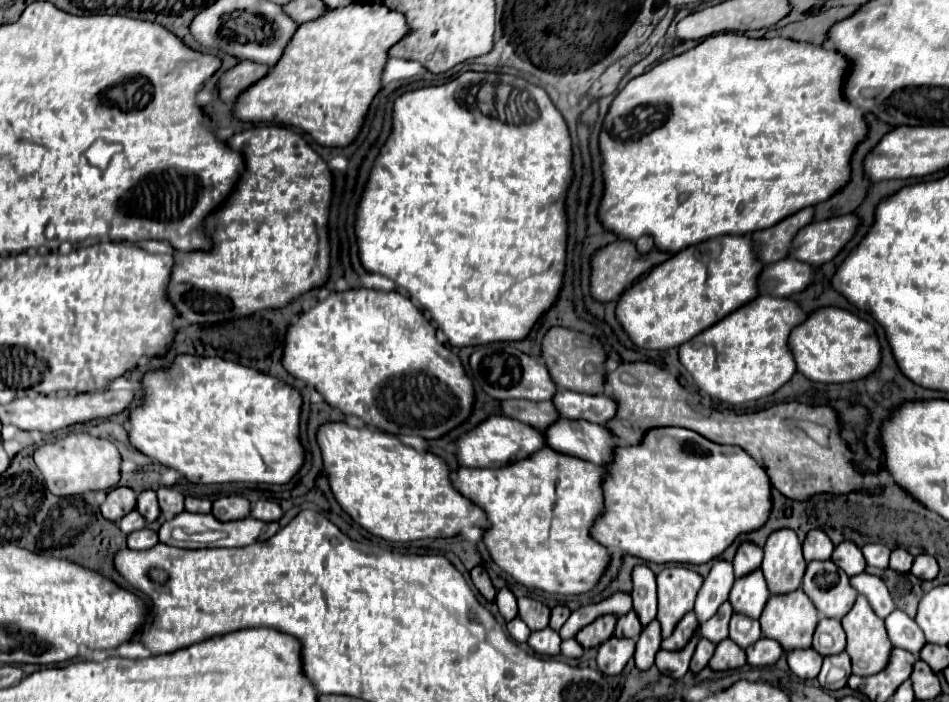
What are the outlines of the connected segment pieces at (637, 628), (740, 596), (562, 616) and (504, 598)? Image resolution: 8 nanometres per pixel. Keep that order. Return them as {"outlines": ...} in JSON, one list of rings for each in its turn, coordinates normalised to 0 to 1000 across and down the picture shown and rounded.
{"outlines":[[[[666,869],[666,872],[662,872],[658,880],[653,880],[651,886],[649,886],[649,906],[651,909],[672,909],[674,906],[674,900],[677,900],[677,889],[674,889],[674,883],[670,880],[670,872]]],[[[795,812],[792,818],[778,823],[769,843],[769,860],[773,872],[784,875],[788,880],[801,880],[809,852],[811,852],[811,843],[805,829],[803,812]]],[[[586,863],[586,866],[582,869],[582,877],[580,877],[580,895],[590,897],[592,889],[599,883],[599,877],[601,877],[601,869],[599,869],[596,863]]],[[[529,838],[525,840],[523,846],[523,860],[525,860],[525,869],[527,875],[531,877],[531,883],[540,883],[546,877],[546,863],[544,863],[544,849],[535,840],[535,838]]]]}

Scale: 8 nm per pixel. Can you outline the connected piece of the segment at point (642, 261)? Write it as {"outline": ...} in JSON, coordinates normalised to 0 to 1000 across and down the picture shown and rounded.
{"outline":[[[649,342],[645,348],[641,348],[639,353],[630,356],[624,368],[624,422],[628,427],[634,430],[643,430],[649,427],[662,407],[666,407],[674,393],[679,393],[681,387],[685,387],[689,379],[702,373],[708,362],[706,359],[698,359],[693,353],[687,353],[683,362],[674,362],[670,356],[668,345],[660,345],[660,342]]]}

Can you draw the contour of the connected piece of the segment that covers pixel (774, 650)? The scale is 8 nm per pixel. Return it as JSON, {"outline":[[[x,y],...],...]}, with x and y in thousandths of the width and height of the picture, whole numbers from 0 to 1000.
{"outline":[[[805,906],[797,917],[786,923],[786,934],[788,934],[790,949],[813,949],[820,943],[824,929],[826,926],[818,912],[811,912]]]}

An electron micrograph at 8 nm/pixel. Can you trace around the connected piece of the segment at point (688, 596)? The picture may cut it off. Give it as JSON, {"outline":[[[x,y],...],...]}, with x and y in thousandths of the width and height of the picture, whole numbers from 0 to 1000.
{"outline":[[[706,806],[700,809],[691,823],[693,823],[693,886],[698,889],[698,909],[704,909],[710,900],[712,889],[719,883],[719,877],[731,869],[731,855],[740,835],[740,821],[721,806]]]}

